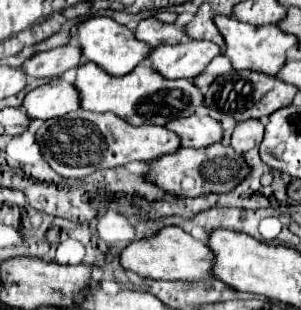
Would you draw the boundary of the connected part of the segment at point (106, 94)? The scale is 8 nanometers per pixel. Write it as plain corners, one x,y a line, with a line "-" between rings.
143,61
135,71
113,77
107,75
99,65
85,63
77,69
75,87
81,95
81,107
93,113
115,113
131,125
167,125
171,119
189,117
203,105
203,93
189,79
167,79
151,67
149,61

